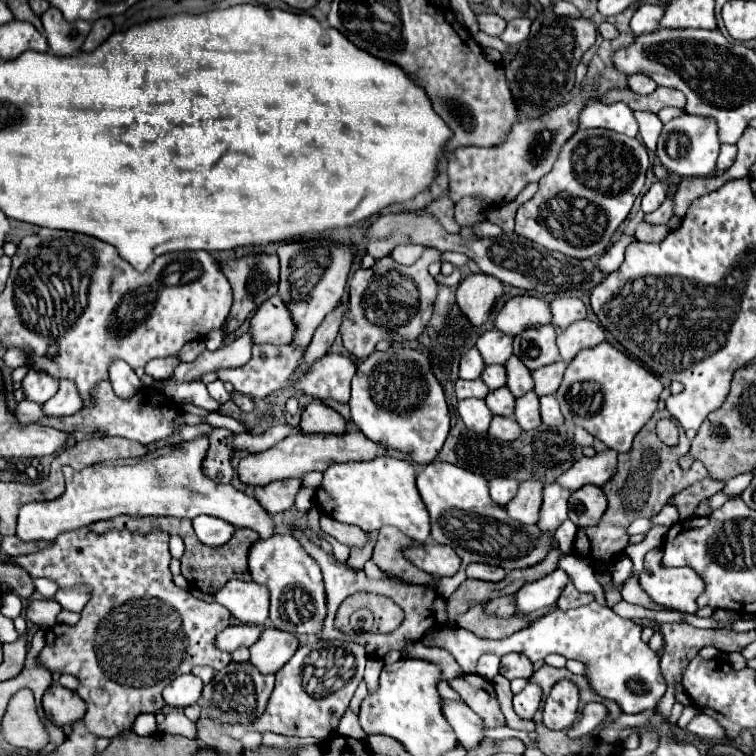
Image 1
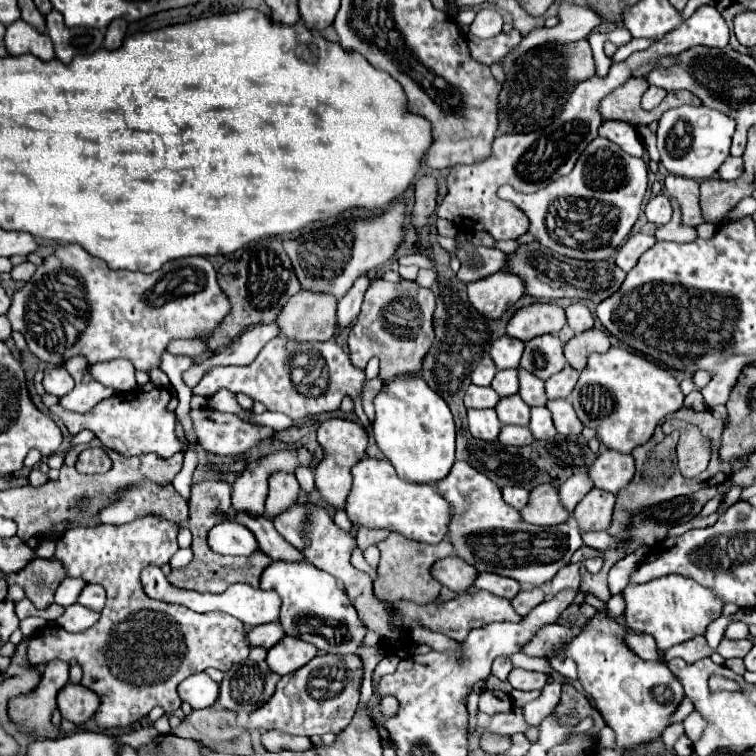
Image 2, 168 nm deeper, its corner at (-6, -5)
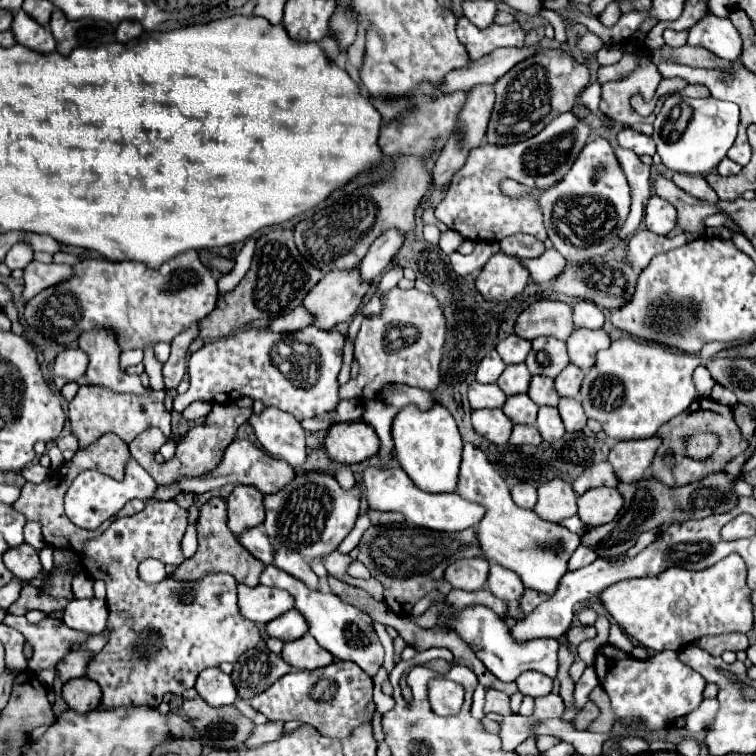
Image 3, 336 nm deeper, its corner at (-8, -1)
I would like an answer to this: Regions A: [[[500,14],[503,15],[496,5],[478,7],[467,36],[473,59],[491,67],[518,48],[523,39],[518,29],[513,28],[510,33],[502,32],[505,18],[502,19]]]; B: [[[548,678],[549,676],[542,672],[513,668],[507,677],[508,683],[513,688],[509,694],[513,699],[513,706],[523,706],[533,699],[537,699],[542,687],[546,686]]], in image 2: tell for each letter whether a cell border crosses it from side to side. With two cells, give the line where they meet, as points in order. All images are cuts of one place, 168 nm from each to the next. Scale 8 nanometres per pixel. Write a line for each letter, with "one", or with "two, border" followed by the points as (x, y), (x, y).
A: two, border (501, 32), (489, 38), (477, 38), (473, 34), (469, 34)
B: two, border (513, 690), (527, 690), (540, 690)

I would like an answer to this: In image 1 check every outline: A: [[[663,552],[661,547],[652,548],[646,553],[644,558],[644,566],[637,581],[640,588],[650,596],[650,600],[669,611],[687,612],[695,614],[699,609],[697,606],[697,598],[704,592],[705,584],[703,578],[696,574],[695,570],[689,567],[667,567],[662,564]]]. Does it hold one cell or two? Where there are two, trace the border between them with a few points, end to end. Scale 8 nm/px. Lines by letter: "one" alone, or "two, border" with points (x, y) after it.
A: one

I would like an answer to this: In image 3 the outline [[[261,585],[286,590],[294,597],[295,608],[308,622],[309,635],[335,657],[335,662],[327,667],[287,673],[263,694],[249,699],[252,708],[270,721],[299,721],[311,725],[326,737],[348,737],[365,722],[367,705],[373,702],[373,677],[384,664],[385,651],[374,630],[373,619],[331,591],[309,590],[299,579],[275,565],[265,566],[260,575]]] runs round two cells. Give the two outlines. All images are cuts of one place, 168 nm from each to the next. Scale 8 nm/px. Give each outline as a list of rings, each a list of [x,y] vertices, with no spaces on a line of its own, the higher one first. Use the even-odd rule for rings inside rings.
[[[275,565],[265,566],[260,575],[259,586],[286,590],[295,599],[295,608],[300,610],[309,625],[309,635],[316,639],[318,645],[330,652],[335,660],[351,661],[361,667],[367,675],[374,677],[384,664],[385,651],[378,634],[374,630],[373,619],[346,603],[334,593],[309,590],[299,579],[282,571]]]
[[[335,660],[327,667],[293,670],[249,702],[267,720],[299,721],[326,737],[343,738],[365,722],[367,705],[373,702],[373,678],[351,661]]]

